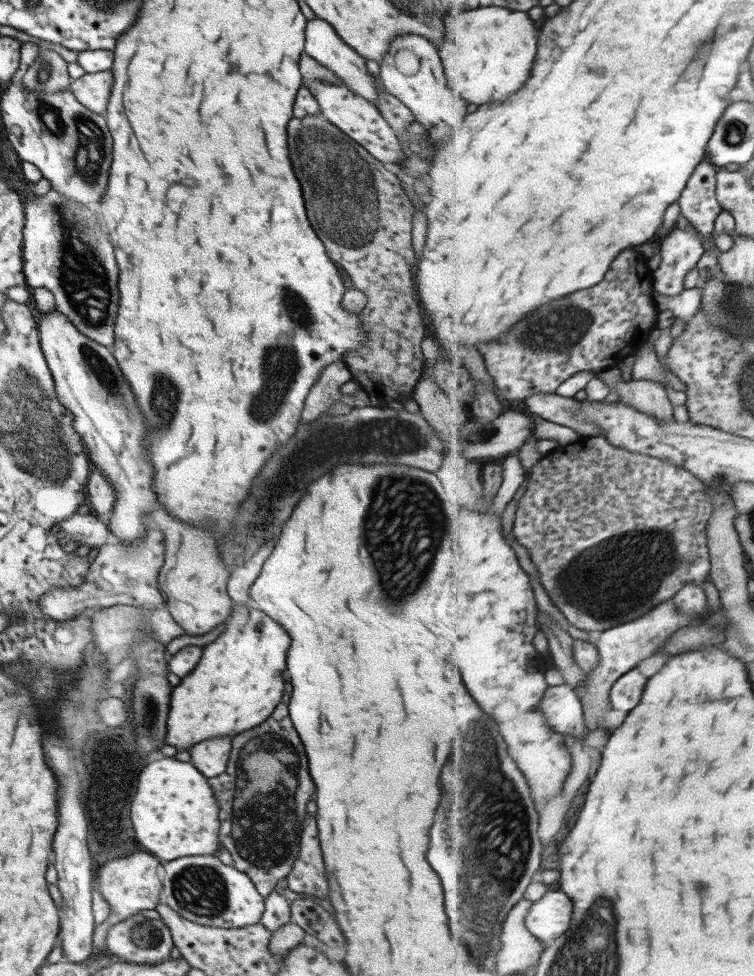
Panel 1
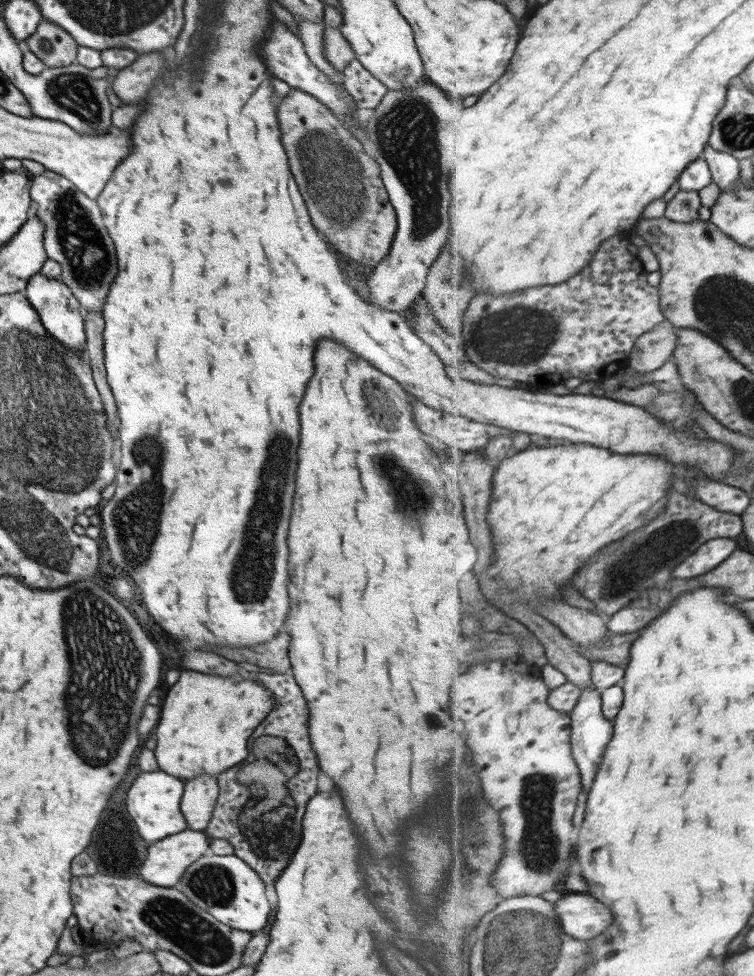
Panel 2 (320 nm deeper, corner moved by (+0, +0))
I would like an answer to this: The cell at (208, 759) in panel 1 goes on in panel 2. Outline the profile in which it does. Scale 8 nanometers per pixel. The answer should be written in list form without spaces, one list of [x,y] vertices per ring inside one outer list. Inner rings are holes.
[[[200,775],[184,782],[179,811],[187,829],[203,831],[216,804],[218,787],[215,777]]]

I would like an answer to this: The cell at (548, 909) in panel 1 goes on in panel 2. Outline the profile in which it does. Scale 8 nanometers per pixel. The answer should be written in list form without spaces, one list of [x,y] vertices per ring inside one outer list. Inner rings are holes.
[[[565,892],[564,897],[556,902],[556,911],[565,932],[582,941],[601,936],[615,918],[607,904],[585,892]]]

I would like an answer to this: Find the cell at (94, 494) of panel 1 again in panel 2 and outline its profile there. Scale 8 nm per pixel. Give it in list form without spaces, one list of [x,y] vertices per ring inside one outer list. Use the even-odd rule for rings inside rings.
[[[82,310],[82,313],[85,324],[84,351],[88,356],[88,363],[94,385],[98,390],[101,402],[103,402],[105,414],[107,414],[106,427],[110,435],[115,436],[117,426],[119,426],[119,420],[117,420],[116,406],[112,398],[112,392],[106,381],[106,372],[102,359],[102,332],[104,328],[102,313],[96,313],[95,311],[89,313],[85,312],[85,310]]]

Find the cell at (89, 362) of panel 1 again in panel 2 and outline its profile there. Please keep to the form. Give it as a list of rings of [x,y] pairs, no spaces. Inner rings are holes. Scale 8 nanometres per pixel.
[[[33,274],[25,286],[25,299],[38,314],[41,326],[50,337],[55,338],[74,353],[84,350],[85,324],[81,306],[73,298],[69,288],[63,285],[63,282],[60,282],[59,279],[45,278],[43,274]]]

